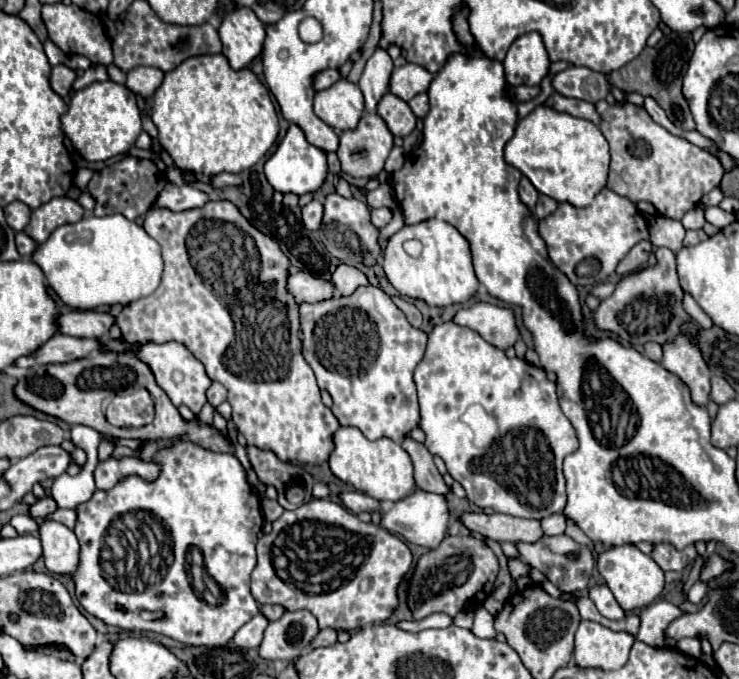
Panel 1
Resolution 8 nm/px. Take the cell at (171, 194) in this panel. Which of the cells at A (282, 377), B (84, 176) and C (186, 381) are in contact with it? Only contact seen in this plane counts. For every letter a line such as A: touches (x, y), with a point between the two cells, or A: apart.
A: touches (181, 210)
B: apart
C: apart

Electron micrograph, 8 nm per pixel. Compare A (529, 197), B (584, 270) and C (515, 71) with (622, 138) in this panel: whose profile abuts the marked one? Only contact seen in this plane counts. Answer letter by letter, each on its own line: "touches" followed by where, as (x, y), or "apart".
A: apart
B: touches (621, 195)
C: apart

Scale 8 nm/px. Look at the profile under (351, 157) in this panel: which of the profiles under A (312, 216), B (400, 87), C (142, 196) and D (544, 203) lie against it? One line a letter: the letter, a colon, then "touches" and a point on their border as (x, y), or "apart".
A: apart
B: apart
C: apart
D: apart

